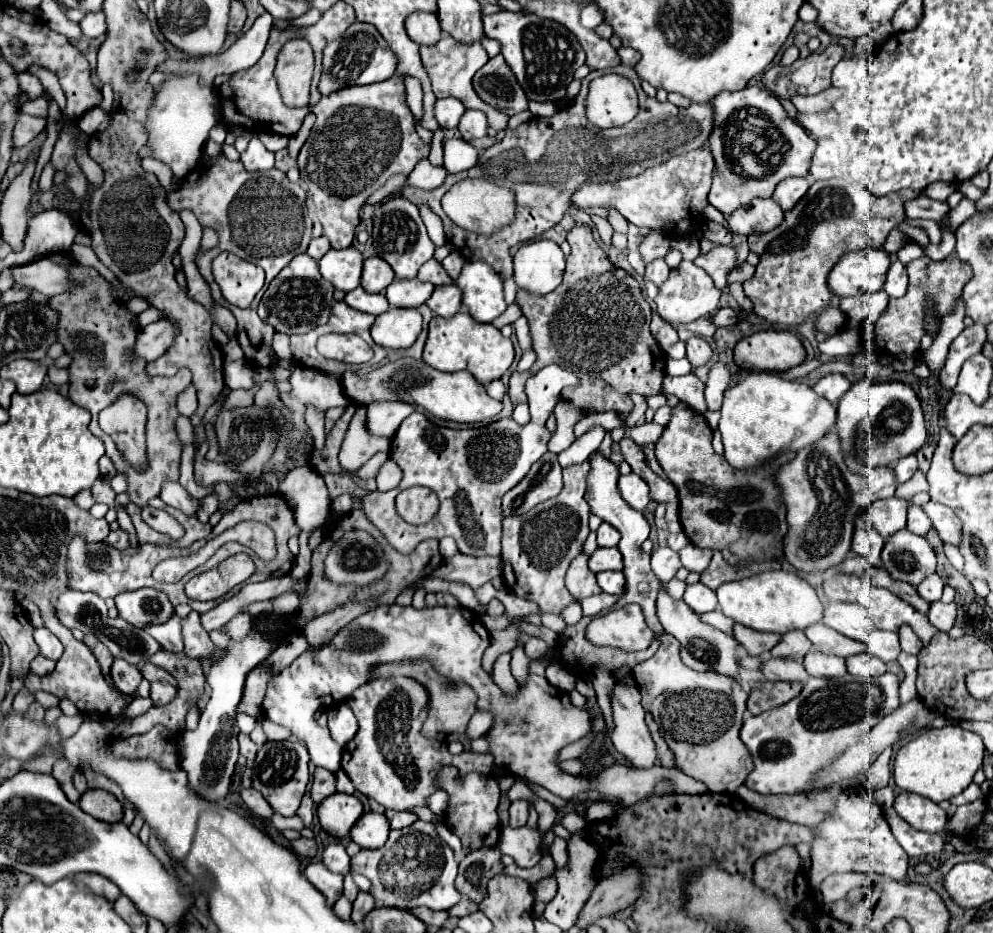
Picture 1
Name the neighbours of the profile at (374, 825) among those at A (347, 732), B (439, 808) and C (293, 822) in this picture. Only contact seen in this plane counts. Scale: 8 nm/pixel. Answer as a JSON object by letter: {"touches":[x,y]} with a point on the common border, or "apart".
{"A":"apart","B":"apart","C":"apart"}

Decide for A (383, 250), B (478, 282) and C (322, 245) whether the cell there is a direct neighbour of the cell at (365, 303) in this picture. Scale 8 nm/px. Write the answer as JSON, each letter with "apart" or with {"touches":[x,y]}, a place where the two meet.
{"A":"apart","B":"apart","C":"apart"}

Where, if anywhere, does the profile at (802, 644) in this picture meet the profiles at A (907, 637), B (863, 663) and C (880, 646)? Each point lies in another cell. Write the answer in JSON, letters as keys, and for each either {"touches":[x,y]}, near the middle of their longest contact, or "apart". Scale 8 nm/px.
{"A":"apart","B":"apart","C":"apart"}

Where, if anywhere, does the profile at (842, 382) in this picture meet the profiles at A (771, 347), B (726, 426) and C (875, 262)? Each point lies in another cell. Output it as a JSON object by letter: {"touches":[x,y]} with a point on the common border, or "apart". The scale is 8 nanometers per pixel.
{"A":"apart","B":{"touches":[823,396]},"C":"apart"}

